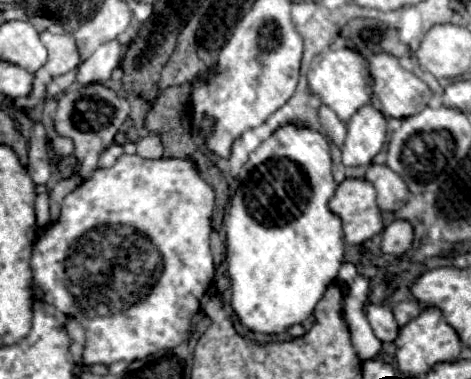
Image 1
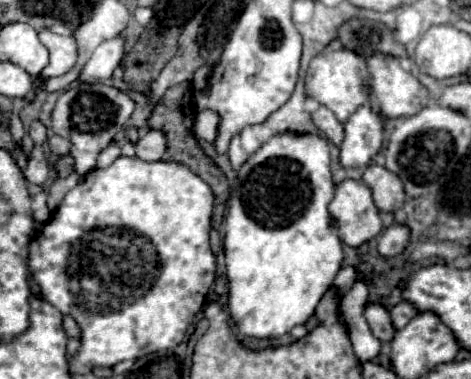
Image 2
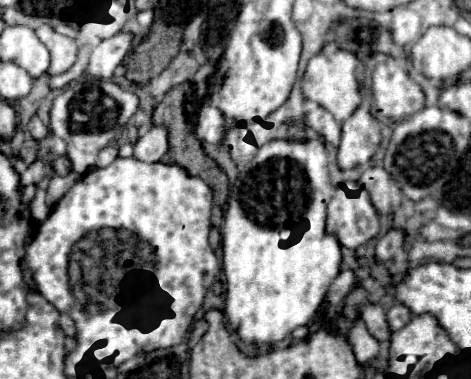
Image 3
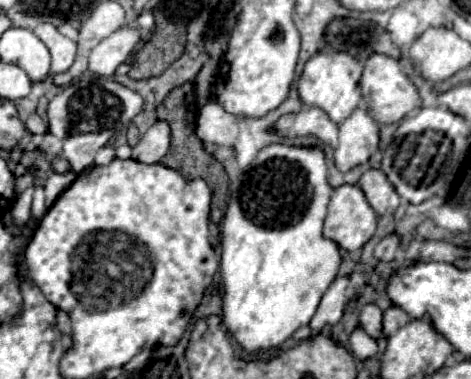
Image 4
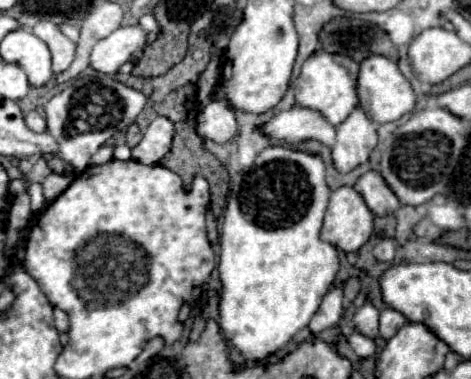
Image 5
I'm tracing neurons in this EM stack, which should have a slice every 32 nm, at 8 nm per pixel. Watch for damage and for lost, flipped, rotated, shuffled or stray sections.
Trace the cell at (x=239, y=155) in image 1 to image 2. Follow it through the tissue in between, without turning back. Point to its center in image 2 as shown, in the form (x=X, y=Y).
(x=238, y=157)

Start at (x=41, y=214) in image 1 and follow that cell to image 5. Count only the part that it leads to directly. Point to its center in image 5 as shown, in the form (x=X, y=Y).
(x=38, y=198)

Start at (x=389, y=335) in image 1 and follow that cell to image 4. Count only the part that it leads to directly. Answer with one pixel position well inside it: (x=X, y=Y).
(x=371, y=318)

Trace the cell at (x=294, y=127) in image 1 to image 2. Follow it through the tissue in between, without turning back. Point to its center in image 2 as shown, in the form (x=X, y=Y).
(x=283, y=249)

